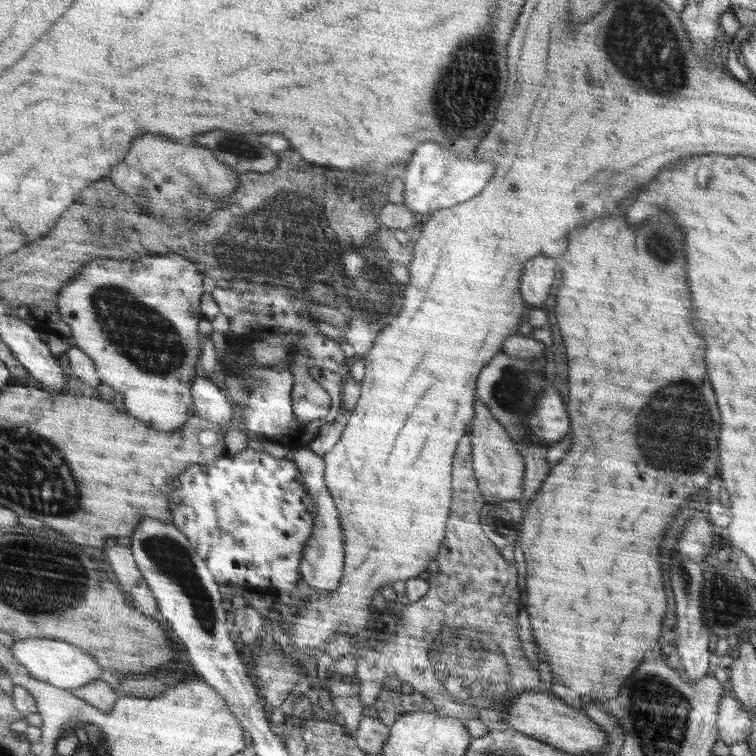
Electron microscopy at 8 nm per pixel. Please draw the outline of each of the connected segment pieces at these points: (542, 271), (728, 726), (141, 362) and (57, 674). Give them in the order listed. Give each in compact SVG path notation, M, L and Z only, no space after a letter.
M538 256L525 265L525 276L522 277L522 298L532 307L532 304L542 304L552 288L552 282L556 278L554 274L556 262L548 256Z
M729 689L719 702L719 730L722 742L729 747L736 742L747 741L750 735L749 712L742 708Z
M149 250L124 256L104 254L102 260L90 262L86 270L80 270L70 279L61 290L58 304L61 306L62 320L71 328L76 347L94 361L102 383L124 394L124 406L128 408L128 414L146 422L148 426L154 426L154 430L170 432L180 428L196 414L192 382L196 378L196 360L200 356L198 322L202 316L200 300L204 288L199 268L186 258L179 254L152 256L154 258L150 258Z
M27 638L11 646L13 657L29 670L30 676L60 689L71 690L100 680L101 666L93 655L62 639Z

